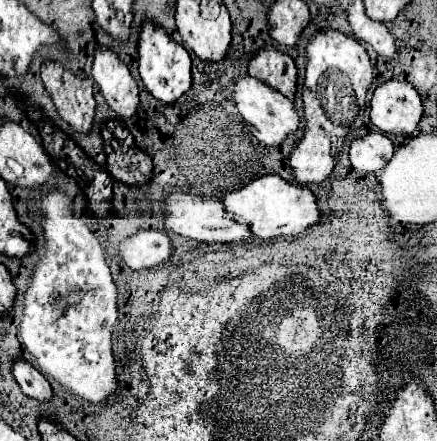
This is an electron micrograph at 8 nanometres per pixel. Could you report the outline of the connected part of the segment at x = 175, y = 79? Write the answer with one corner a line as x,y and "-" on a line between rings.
146,23
142,27
142,35
138,41
138,55
140,55
140,77
148,89
148,93
164,105
176,103
190,87
192,87
192,59
190,53
174,43
166,31

